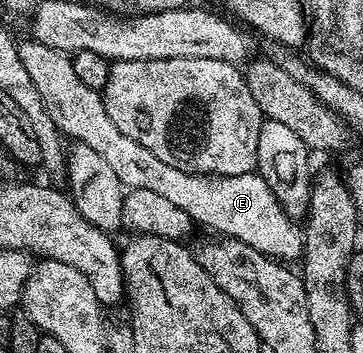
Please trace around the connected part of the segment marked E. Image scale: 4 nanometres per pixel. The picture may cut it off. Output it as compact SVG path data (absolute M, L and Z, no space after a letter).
M32 39L20 42L17 51L19 59L23 59L23 67L27 67L31 83L35 83L58 129L66 138L73 137L69 139L99 151L99 155L107 159L111 171L119 175L122 186L130 190L146 188L155 191L182 208L198 226L206 225L214 229L214 234L241 240L275 261L293 263L293 260L296 262L302 256L305 247L302 226L293 225L294 218L285 212L260 173L254 171L215 177L188 173L179 167L171 167L171 163L163 163L159 155L147 151L147 147L135 143L135 139L127 139L127 135L115 127L111 115L107 115L104 96L98 90L86 87L77 78L70 54L60 53Z

